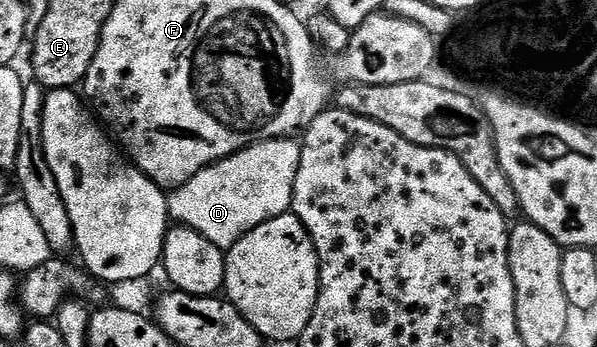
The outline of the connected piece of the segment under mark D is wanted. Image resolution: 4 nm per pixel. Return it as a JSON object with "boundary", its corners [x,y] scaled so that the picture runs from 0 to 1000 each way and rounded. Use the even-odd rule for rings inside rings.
{"boundary":[[[487,395],[447,401],[441,412],[412,424],[407,435],[384,450],[382,458],[372,458],[367,470],[353,470],[343,487],[337,487],[337,499],[323,507],[315,527],[291,542],[280,562],[281,622],[298,651],[315,654],[337,671],[337,683],[357,695],[357,706],[385,718],[390,706],[397,706],[397,695],[404,695],[404,683],[410,683],[410,671],[430,660],[430,648],[487,608],[491,533],[504,464],[501,429],[503,415]]]}

